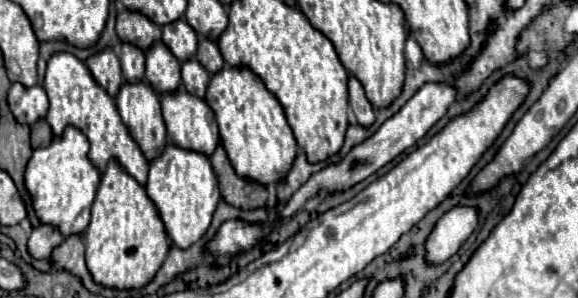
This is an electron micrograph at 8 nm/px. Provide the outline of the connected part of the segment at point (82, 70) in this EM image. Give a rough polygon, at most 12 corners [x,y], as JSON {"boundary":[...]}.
{"boundary":[[71,52],[47,62],[47,122],[79,128],[103,172],[111,158],[139,182],[149,162],[115,100]]}

